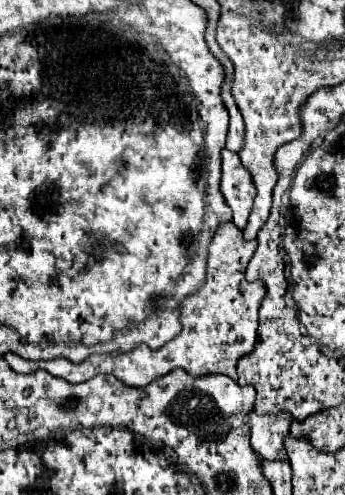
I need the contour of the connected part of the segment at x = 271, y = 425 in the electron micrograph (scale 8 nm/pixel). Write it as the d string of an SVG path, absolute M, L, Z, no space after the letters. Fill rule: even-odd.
M256 411L248 413L250 421L250 443L260 457L268 459L286 459L284 435L290 431L288 413L280 413L280 417L260 417Z

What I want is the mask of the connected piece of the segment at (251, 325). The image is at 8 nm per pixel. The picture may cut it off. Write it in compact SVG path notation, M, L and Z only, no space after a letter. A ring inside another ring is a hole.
M232 221L220 223L210 245L208 245L208 271L204 285L184 297L180 301L180 323L182 331L172 341L162 345L160 349L148 349L148 345L138 345L134 351L112 353L112 355L92 355L82 363L72 363L68 359L52 359L52 361L28 361L16 357L14 353L6 353L4 359L16 373L32 373L36 369L46 369L50 375L60 377L68 383L82 383L92 379L98 373L110 373L120 377L126 385L142 387L154 381L168 371L182 367L190 375L200 377L206 373L222 373L236 381L238 371L236 365L240 357L252 353L256 345L256 327L258 327L258 307L266 295L266 287L262 281L246 281L244 271L246 265L256 251L258 241L244 241L244 235Z

